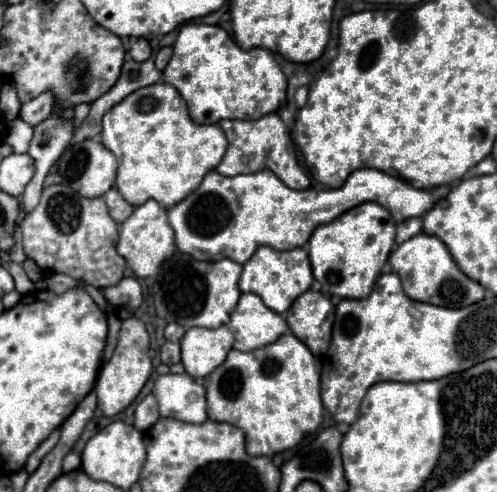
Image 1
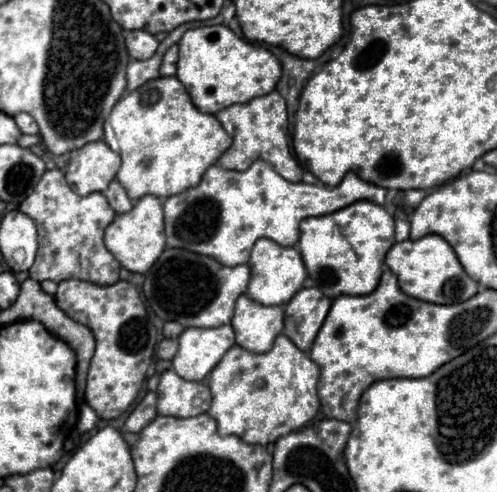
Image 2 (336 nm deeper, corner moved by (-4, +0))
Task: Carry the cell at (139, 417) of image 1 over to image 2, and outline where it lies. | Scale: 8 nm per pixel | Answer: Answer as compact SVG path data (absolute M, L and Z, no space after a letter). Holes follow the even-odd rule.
M148 392L138 406L132 410L132 414L126 420L126 430L128 432L140 432L146 424L150 424L158 416L156 412L156 392Z

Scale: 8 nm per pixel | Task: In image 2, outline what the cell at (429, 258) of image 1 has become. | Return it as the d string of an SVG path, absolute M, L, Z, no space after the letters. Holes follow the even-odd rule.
M428 234L420 240L396 242L386 254L386 266L398 276L398 284L402 292L432 304L458 304L472 298L478 292L476 280L472 280L464 272L450 244L436 234Z

